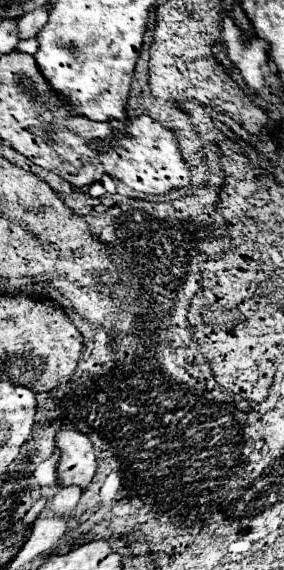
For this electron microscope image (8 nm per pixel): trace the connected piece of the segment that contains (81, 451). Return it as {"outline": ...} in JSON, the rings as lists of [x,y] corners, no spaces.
{"outline":[[[61,428],[55,434],[55,444],[59,450],[57,478],[61,480],[61,486],[87,488],[97,470],[91,440],[83,432]]]}

